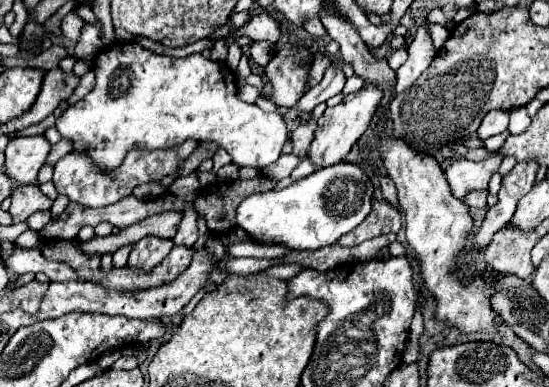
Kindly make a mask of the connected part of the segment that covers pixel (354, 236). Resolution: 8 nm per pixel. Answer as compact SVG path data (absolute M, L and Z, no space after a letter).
M373 200L371 214L361 222L361 226L353 228L349 234L337 240L339 246L357 246L365 240L377 238L389 233L397 233L402 225L401 213L385 200Z

